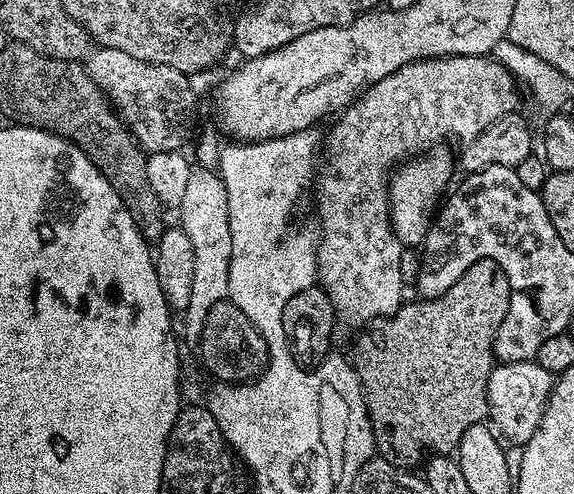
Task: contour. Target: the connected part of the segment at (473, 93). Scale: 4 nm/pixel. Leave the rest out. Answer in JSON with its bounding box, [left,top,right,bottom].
[315,55,522,329]

